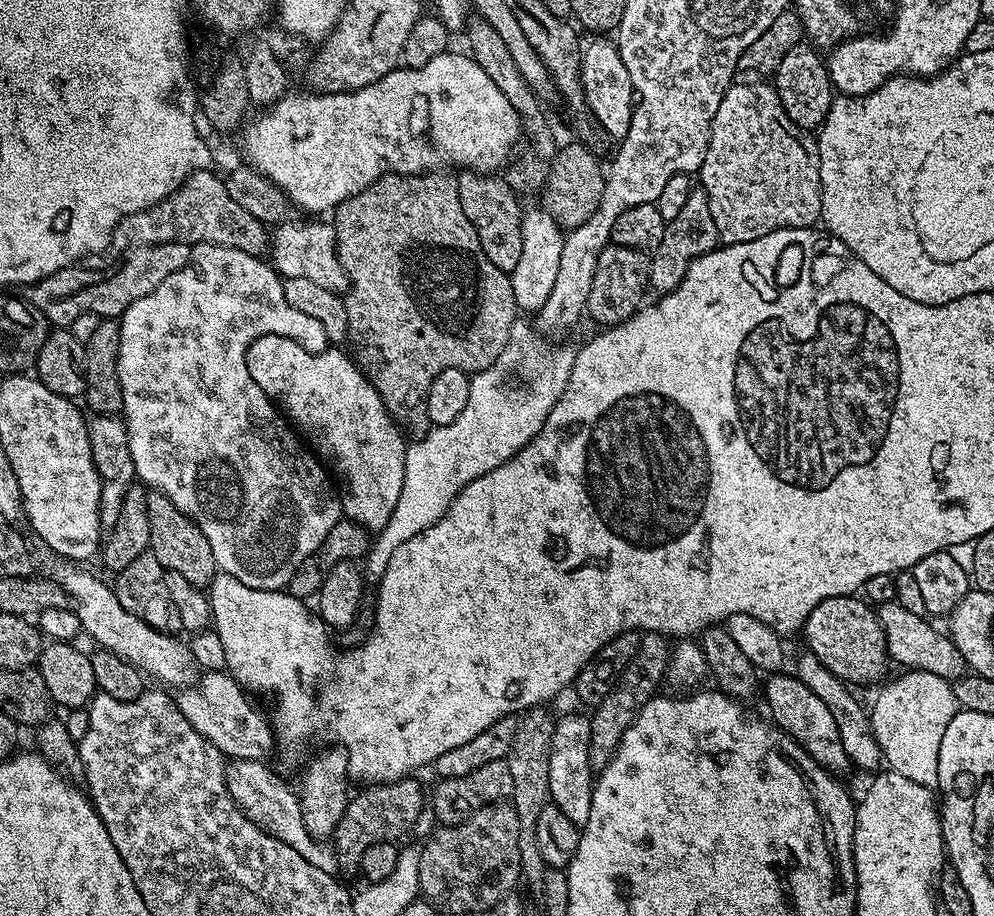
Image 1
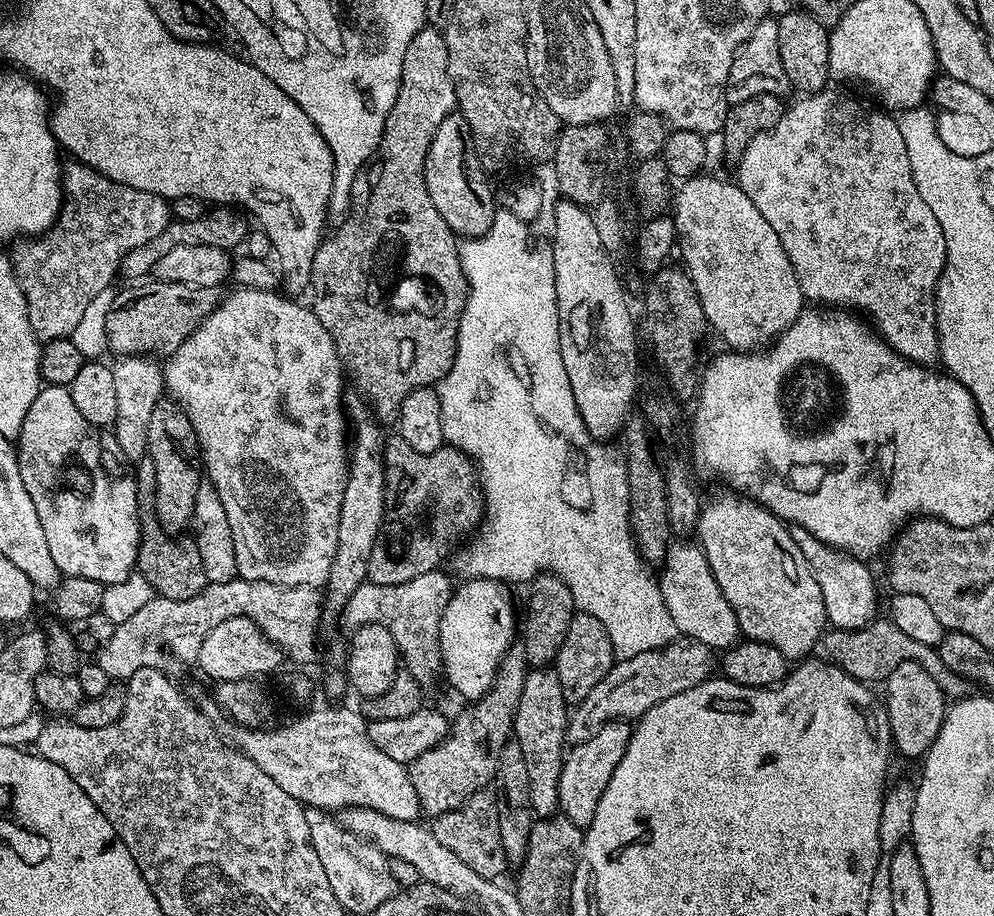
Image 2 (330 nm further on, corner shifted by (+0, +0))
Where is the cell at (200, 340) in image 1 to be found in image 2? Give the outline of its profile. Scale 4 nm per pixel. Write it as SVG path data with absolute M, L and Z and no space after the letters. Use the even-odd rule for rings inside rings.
M237 287L235 291L229 296L227 293L216 305L216 309L186 338L186 342L167 357L168 364L166 360L163 365L164 387L167 395L181 404L190 418L196 440L200 443L202 468L206 473L207 483L218 490L218 498L222 498L222 506L226 506L226 519L230 522L230 534L234 538L239 579L320 590L327 585L330 562L334 562L334 550L338 550L338 518L342 510L342 490L348 477L349 445L346 443L346 408L342 403L346 396L346 372L326 326L318 322L311 307L304 305L303 308L279 291L263 292L241 287Z

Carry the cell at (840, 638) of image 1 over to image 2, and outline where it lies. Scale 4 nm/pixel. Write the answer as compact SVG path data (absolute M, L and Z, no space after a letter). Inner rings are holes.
M732 490L725 491L725 493L725 496L714 497L709 504L707 501L700 509L698 543L700 547L704 549L706 562L710 562L710 570L714 574L714 578L718 582L722 594L726 594L726 602L730 602L730 610L734 610L741 633L743 633L747 639L766 642L770 646L774 646L774 650L782 650L782 654L788 661L799 662L811 653L808 651L810 651L815 644L817 647L817 645L821 643L826 631L828 615L826 614L826 606L822 602L822 590L818 590L818 582L814 582L814 574L810 574L810 566L806 566L806 558L802 558L802 550L798 550L798 542L794 542L792 530L788 524L781 520L780 517L775 516L769 508L762 507L762 505L757 504L754 500L741 498Z

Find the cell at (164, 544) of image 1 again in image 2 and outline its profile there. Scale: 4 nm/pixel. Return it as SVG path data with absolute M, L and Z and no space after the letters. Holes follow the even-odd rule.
M162 398L150 414L148 450L146 453L154 462L156 491L156 517L167 532L180 534L192 523L194 494L202 482L202 457L200 443L192 429L190 418L184 407L171 398Z

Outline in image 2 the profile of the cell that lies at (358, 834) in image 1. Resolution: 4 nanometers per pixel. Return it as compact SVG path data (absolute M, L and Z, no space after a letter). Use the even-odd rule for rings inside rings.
M514 642L506 654L502 654L492 689L486 695L465 703L456 720L454 716L451 721L448 736L407 765L408 777L418 794L425 817L435 818L454 810L493 783L499 755L513 735L512 723L518 710L518 698L522 698L522 686L529 671L526 646L523 642Z

